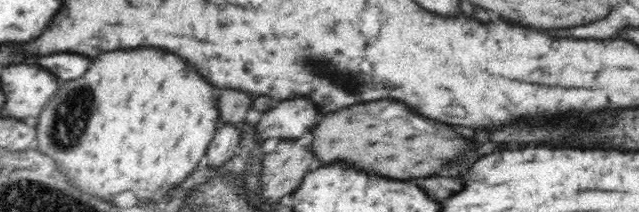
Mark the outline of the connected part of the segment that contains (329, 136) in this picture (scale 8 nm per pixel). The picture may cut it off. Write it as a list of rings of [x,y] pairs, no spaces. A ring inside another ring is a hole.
[[[398,101],[364,103],[328,113],[310,133],[314,139],[309,147],[312,147],[322,165],[344,161],[348,165],[360,167],[368,175],[390,179],[428,177],[444,167],[446,161],[472,147],[472,143],[462,139],[462,135],[450,131],[438,121],[430,121],[410,111],[404,103]],[[372,155],[374,159],[370,159]]]

